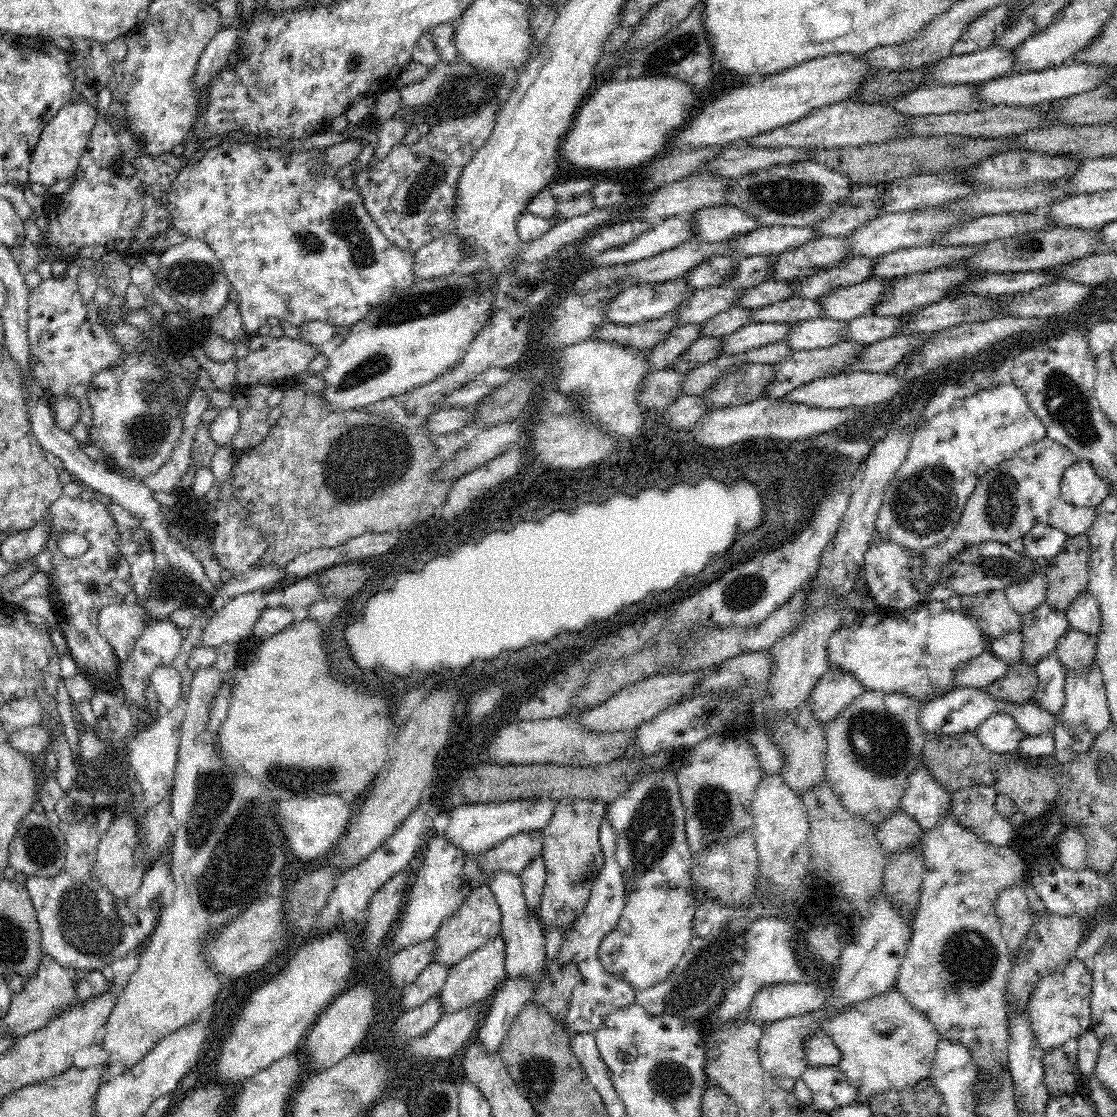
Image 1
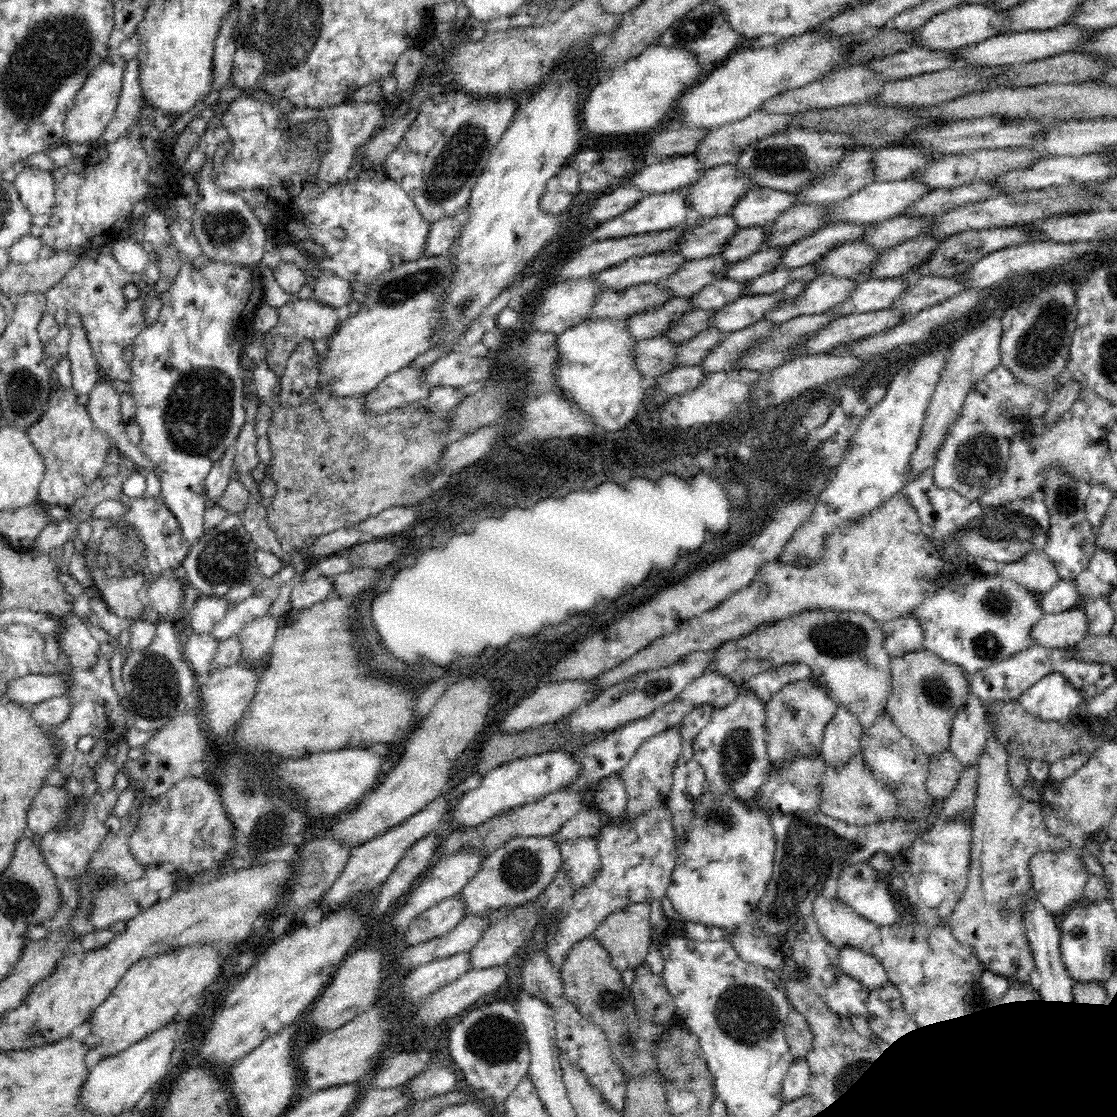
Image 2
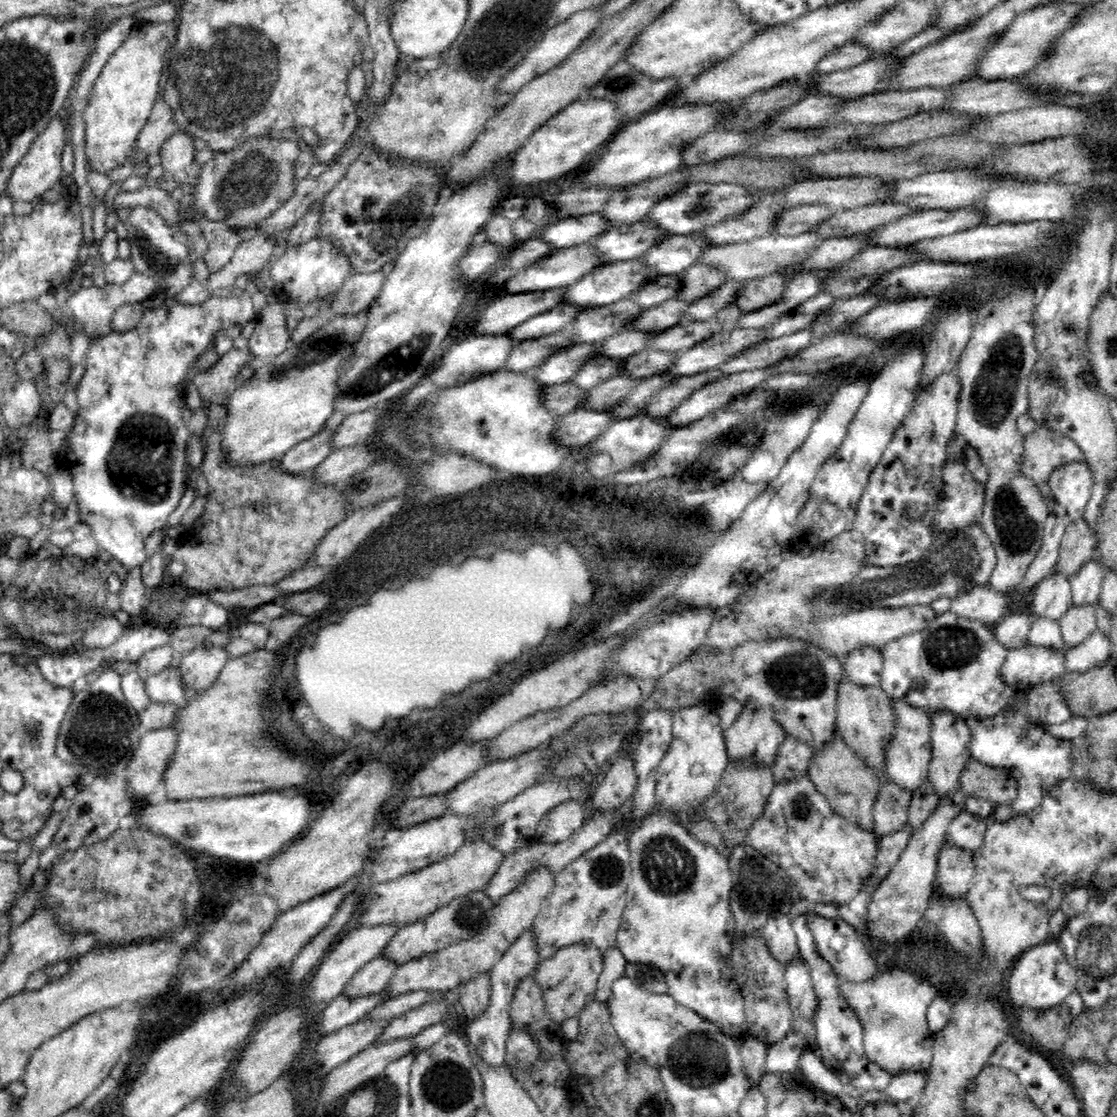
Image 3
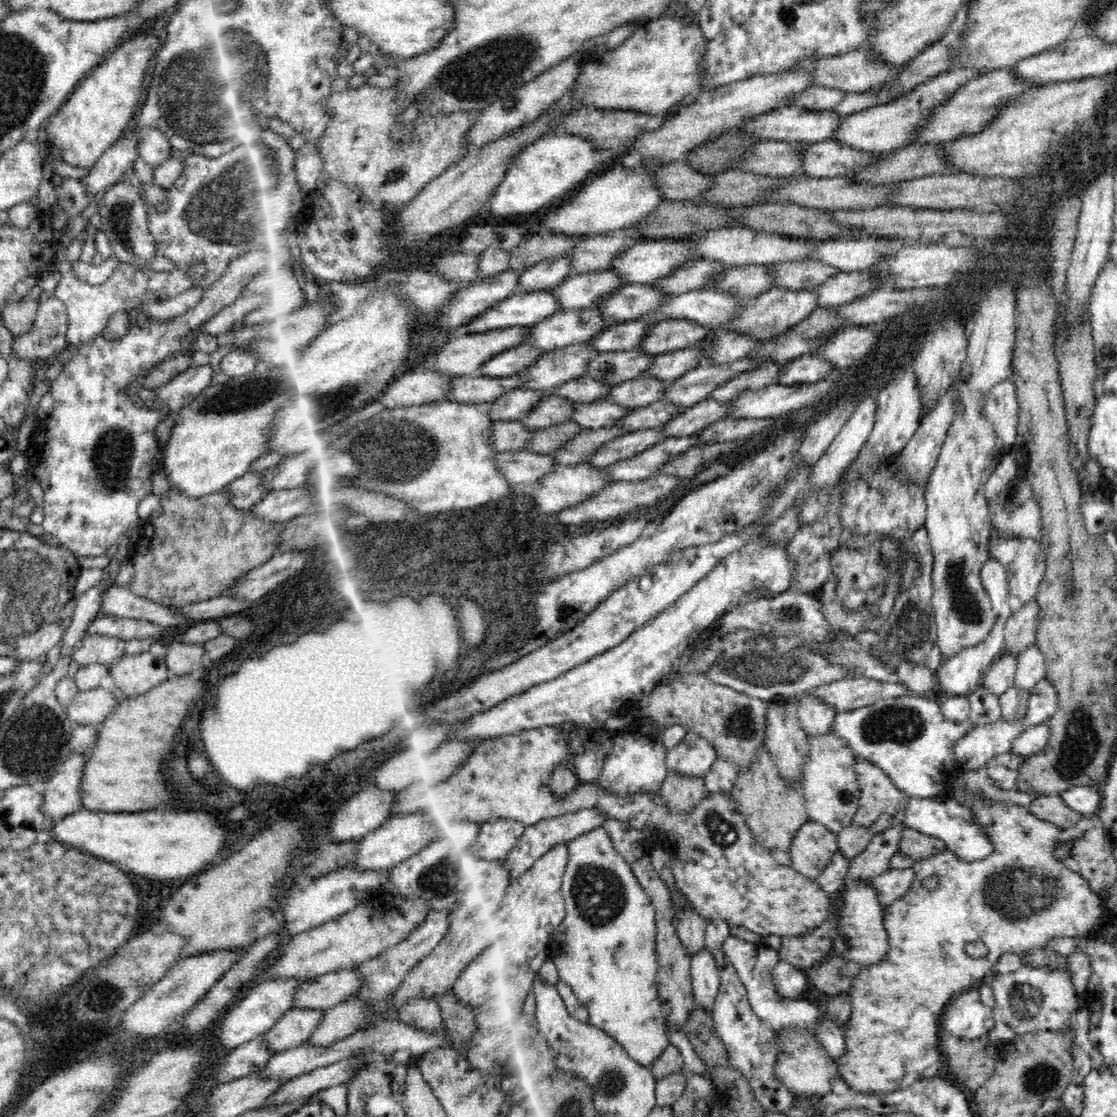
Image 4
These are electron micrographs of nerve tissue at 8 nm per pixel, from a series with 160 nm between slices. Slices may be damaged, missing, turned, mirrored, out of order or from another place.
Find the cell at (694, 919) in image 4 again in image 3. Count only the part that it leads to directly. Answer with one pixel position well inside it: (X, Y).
(783, 943)

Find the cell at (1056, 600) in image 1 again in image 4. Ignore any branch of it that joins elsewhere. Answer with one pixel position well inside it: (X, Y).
(1021, 630)

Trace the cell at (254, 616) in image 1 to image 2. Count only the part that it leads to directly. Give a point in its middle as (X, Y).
(254, 607)

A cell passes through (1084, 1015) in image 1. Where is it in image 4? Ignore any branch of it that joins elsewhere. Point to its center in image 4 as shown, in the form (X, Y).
(968, 1019)

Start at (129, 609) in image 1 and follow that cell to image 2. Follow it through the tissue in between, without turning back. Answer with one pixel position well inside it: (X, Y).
(166, 596)

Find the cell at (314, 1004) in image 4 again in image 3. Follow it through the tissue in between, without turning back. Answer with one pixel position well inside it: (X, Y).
(460, 920)

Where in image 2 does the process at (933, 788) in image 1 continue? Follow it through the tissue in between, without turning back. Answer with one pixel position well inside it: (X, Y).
(970, 733)

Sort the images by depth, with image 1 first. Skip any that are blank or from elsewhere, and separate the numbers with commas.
1, 2, 3, 4

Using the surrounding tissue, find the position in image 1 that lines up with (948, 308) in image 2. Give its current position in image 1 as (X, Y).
(897, 346)

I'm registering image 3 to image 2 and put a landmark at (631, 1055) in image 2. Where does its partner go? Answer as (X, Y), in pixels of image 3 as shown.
(585, 1101)

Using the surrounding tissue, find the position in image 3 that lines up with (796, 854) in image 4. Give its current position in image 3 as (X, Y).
(868, 807)

